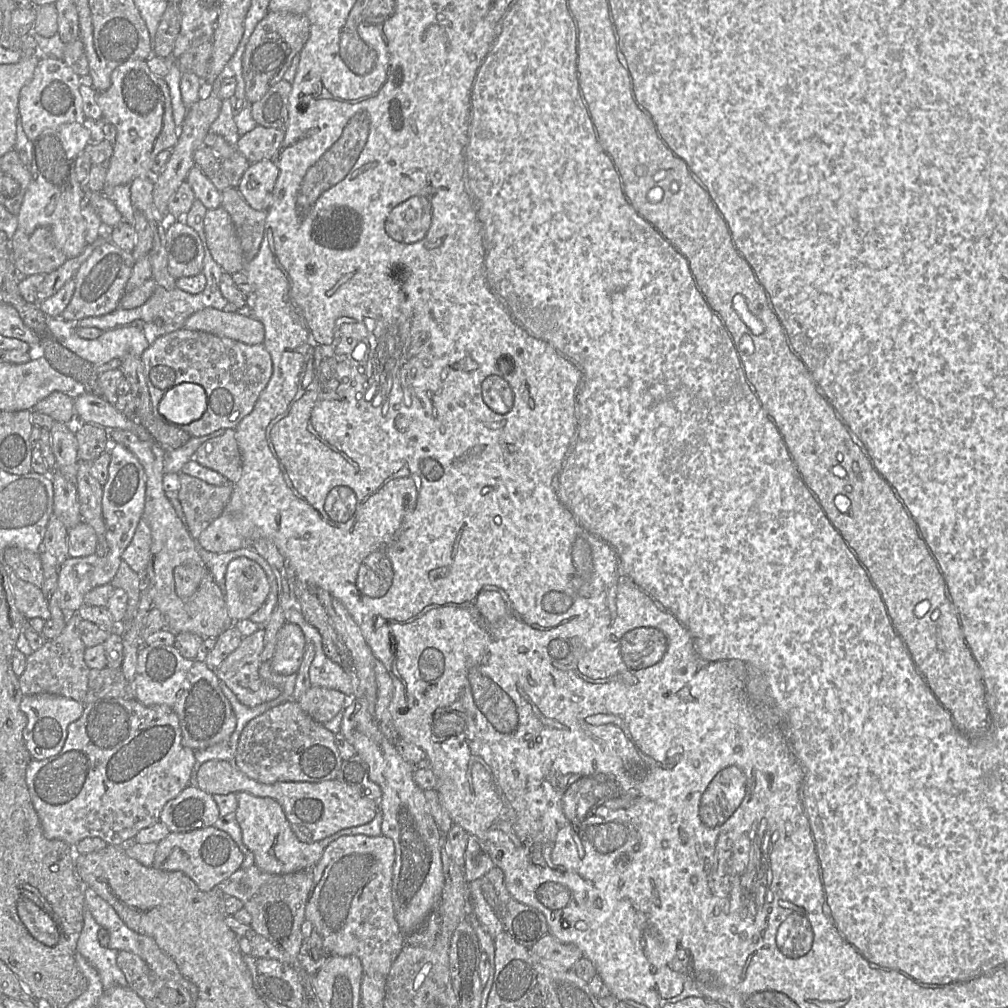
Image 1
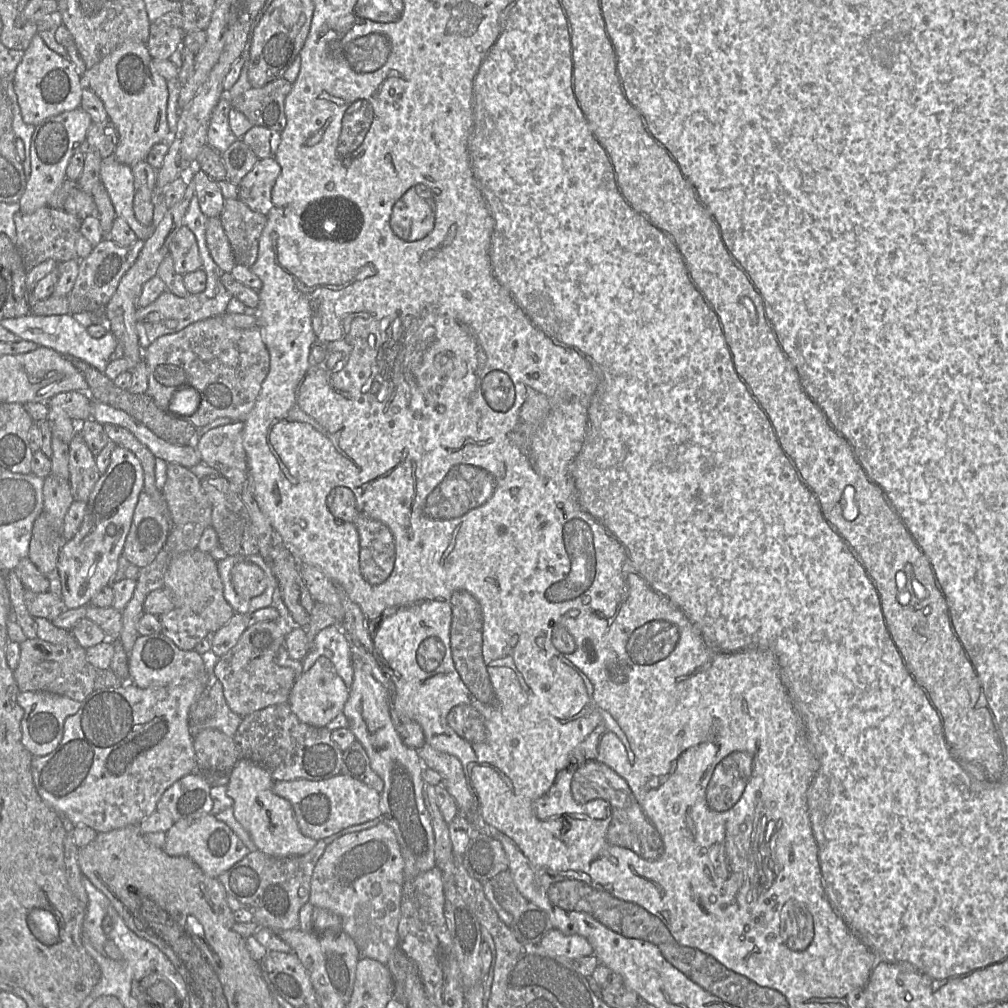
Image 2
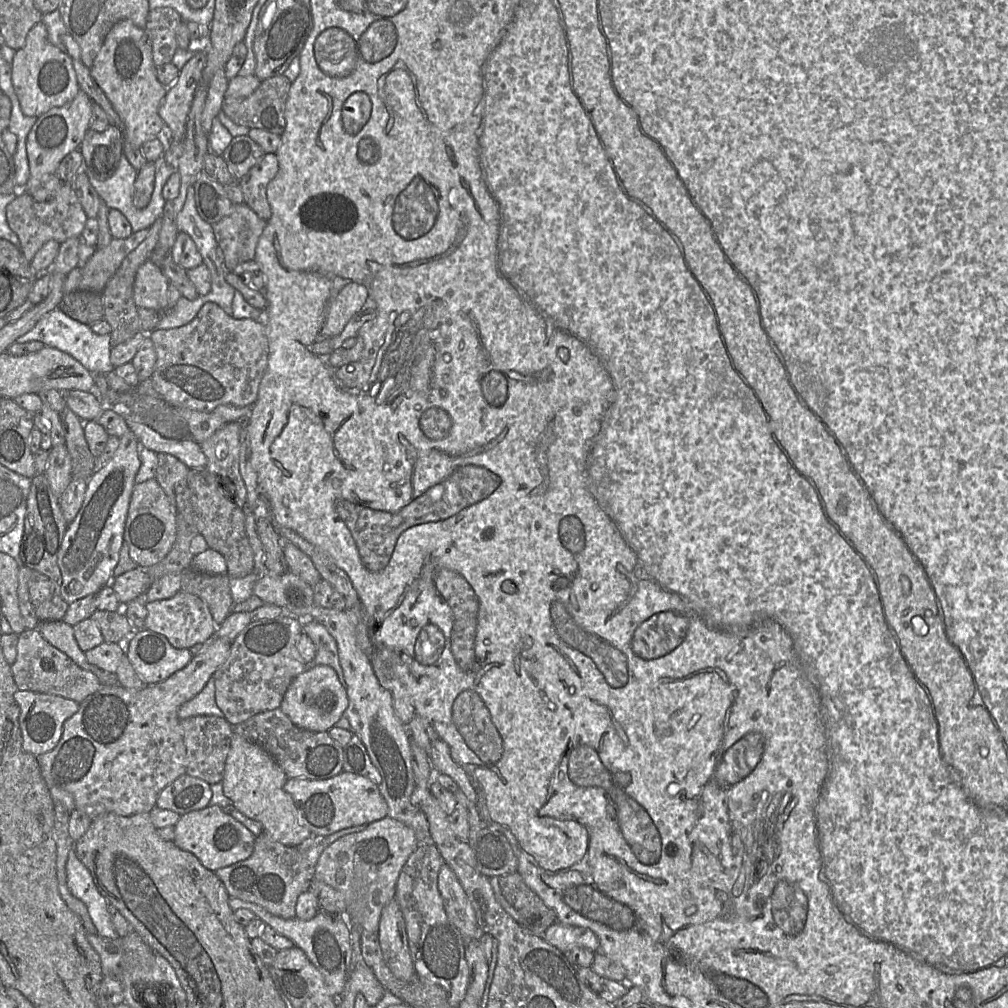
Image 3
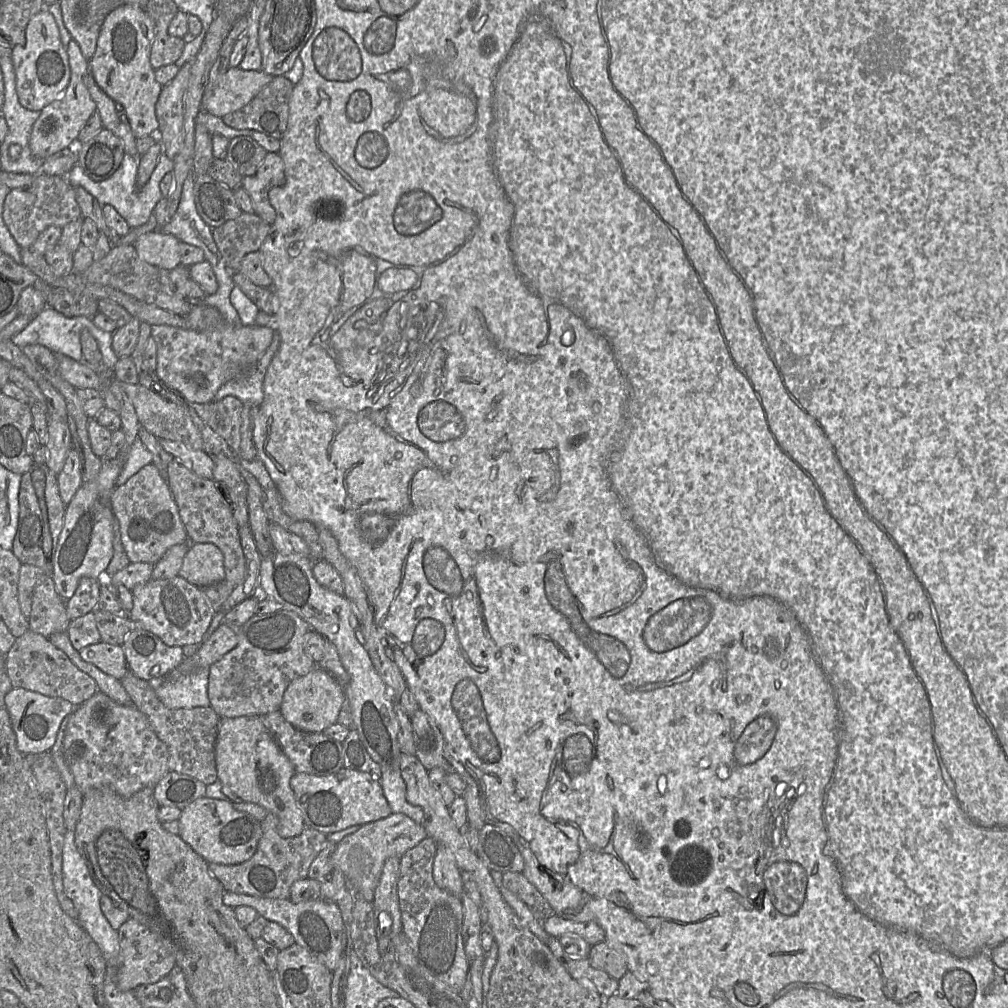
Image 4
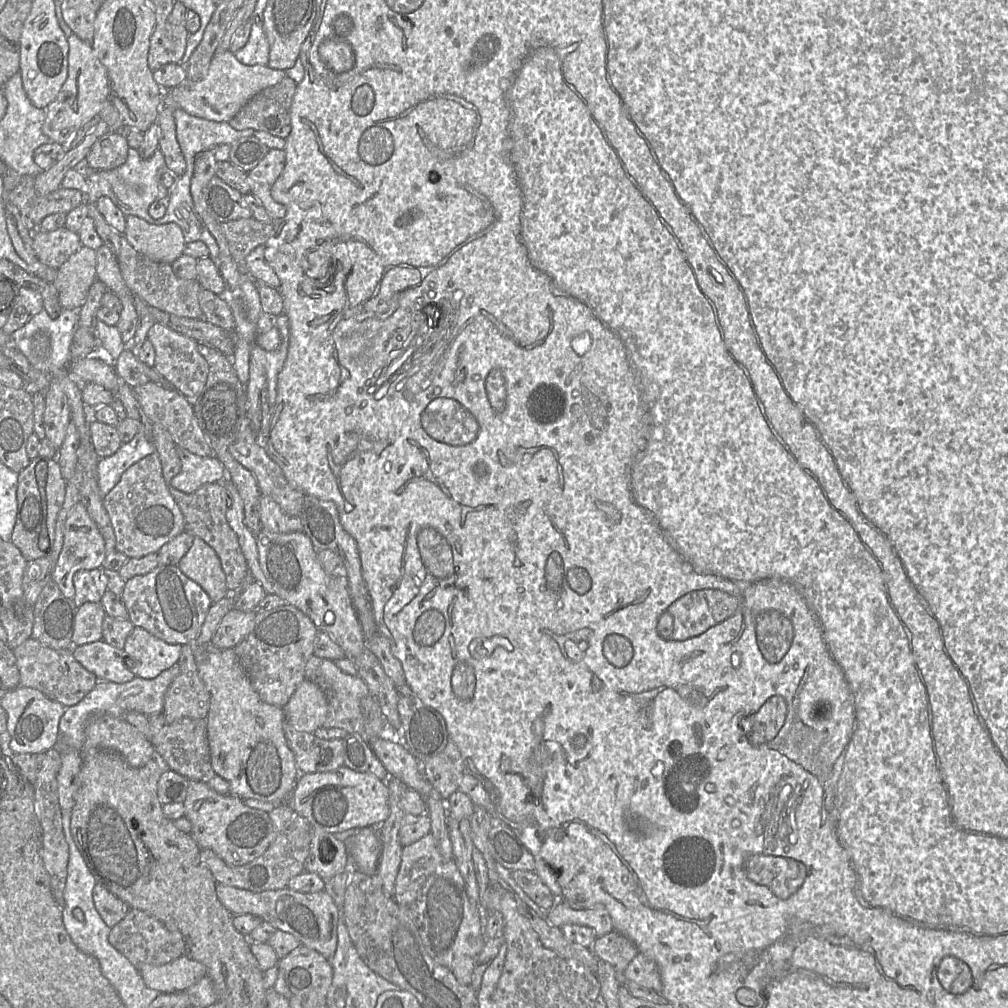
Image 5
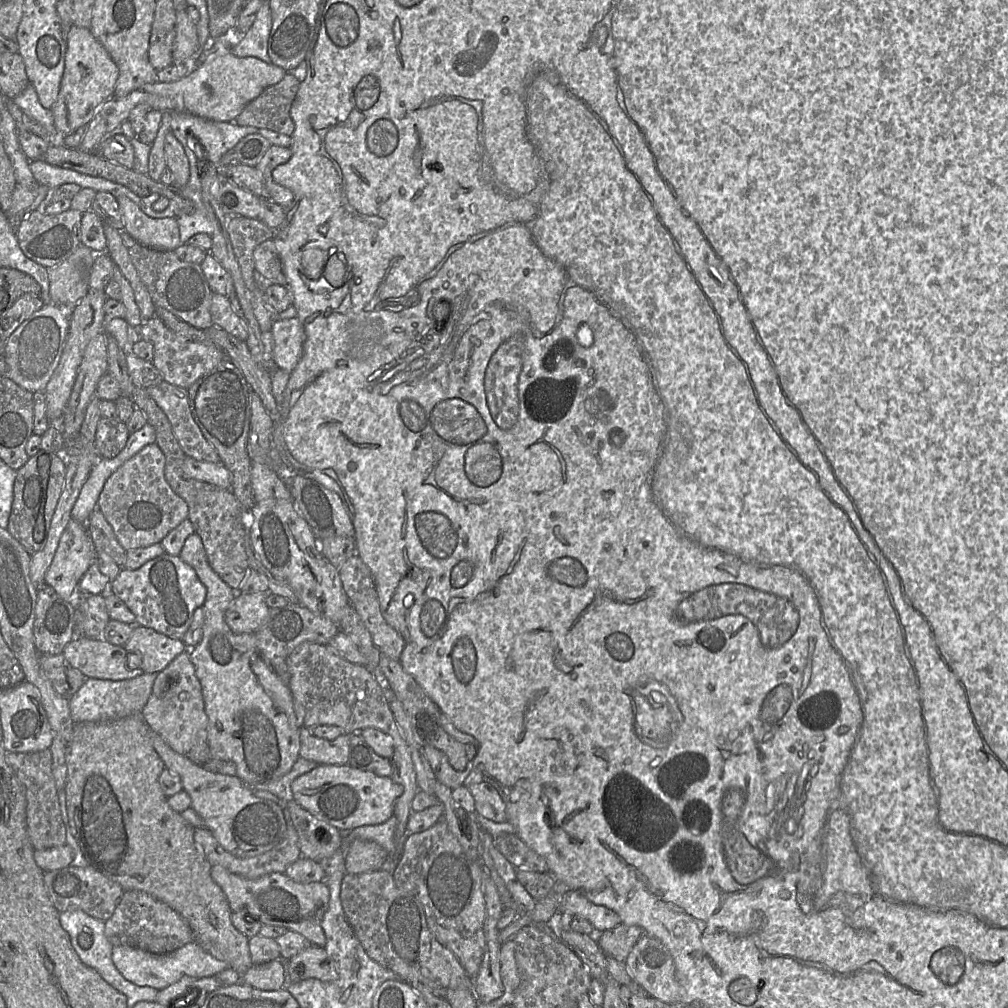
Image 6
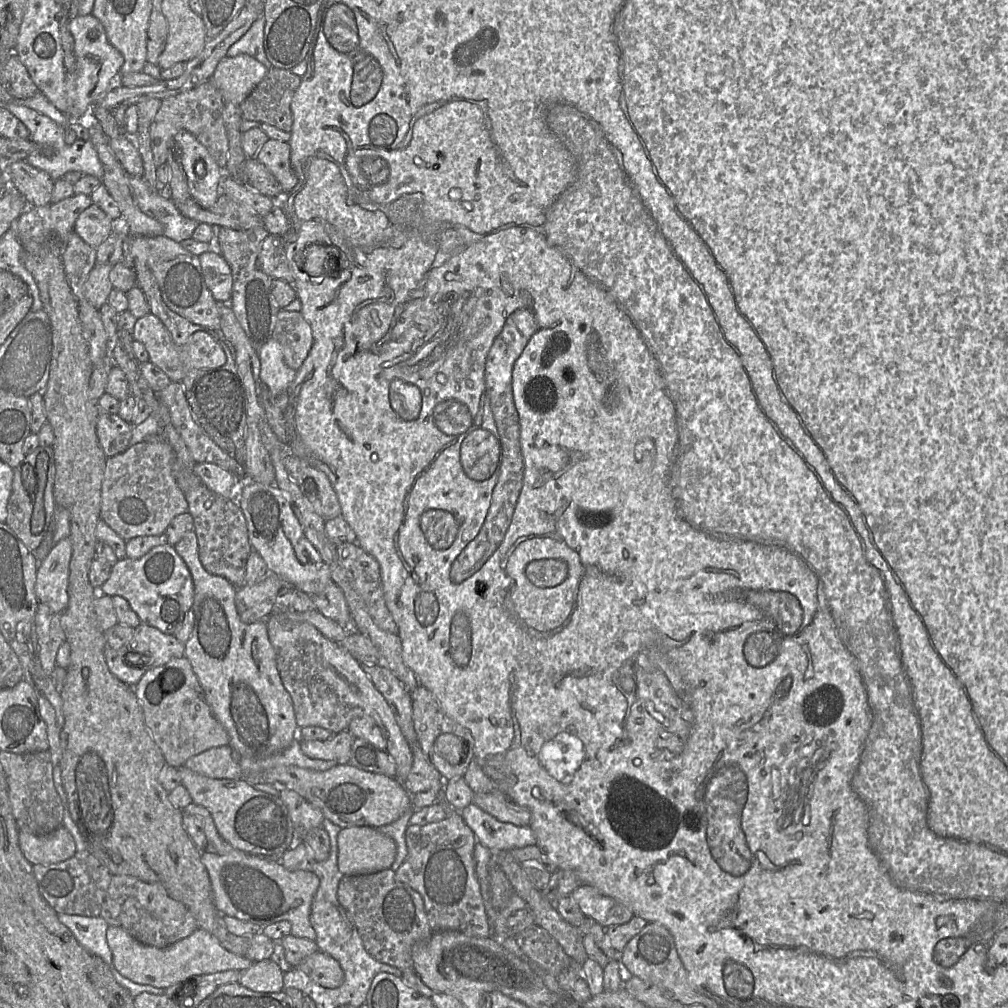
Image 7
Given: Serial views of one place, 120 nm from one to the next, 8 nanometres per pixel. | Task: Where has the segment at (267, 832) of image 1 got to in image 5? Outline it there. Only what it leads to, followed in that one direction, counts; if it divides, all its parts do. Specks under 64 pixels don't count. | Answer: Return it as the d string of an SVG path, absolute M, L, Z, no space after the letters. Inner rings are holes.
M211 644L206 646L204 653L199 655L197 671L210 695L206 722L211 765L215 773L229 783L230 794L240 799L256 799L276 805L287 803L300 771L284 735L283 708L260 699L232 648L218 649Z

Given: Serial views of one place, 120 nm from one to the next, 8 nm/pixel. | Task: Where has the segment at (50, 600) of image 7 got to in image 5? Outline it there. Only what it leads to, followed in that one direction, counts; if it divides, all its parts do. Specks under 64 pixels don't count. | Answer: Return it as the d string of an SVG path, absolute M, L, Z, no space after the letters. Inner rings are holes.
M77 502L68 514L65 522L63 546L51 579L58 585L67 598L73 598L75 589L73 577L79 570L101 569L105 559L105 542L95 522L89 516L82 502Z

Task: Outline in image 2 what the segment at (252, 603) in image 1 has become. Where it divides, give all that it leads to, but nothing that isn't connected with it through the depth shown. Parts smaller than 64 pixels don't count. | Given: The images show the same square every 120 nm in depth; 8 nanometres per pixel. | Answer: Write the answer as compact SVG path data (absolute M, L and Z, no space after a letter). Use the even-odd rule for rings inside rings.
M239 562L231 570L232 585L237 595L245 600L261 595L267 588L264 571L251 562Z

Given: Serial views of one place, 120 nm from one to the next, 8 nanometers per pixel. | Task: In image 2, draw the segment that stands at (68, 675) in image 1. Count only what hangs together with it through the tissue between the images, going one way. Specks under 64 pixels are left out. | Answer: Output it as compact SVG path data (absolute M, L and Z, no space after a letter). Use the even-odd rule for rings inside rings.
M69 635L62 644L53 644L38 637L24 640L20 643L20 660L13 674L20 692L42 691L82 702L94 691L97 671L88 662L86 649L73 635Z

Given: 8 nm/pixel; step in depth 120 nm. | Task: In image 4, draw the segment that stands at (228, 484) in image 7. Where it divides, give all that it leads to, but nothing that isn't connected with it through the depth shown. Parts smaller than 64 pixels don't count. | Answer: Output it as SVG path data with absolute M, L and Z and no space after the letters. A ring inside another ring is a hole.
M159 439L161 446L171 454L174 459L182 463L196 475L213 479L215 468L214 458L204 450L195 450L178 441Z

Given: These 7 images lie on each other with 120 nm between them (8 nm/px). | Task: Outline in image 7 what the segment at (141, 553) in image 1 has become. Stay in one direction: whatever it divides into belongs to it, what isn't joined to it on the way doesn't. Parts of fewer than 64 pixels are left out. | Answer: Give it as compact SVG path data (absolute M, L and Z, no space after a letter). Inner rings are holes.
M166 440L141 442L107 458L101 493L101 519L125 541L138 536L163 534L174 517L188 512L188 502L173 476L172 464L173 448Z

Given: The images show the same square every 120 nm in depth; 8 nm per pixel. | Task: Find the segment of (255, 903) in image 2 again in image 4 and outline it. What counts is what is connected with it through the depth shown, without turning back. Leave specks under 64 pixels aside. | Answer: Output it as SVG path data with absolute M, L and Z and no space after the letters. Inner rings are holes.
M268 813L261 822L262 836L256 852L240 864L208 863L210 873L222 884L225 891L261 898L290 899L291 885L308 877L309 868L328 841L327 835L305 826L299 836L283 838L277 831L278 821Z

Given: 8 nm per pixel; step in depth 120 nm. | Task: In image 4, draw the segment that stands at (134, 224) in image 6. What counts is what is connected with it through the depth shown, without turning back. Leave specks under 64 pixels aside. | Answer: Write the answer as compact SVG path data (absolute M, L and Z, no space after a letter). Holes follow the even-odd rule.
M152 231L141 235L133 245L139 257L152 265L167 270L181 265L180 241L174 235Z

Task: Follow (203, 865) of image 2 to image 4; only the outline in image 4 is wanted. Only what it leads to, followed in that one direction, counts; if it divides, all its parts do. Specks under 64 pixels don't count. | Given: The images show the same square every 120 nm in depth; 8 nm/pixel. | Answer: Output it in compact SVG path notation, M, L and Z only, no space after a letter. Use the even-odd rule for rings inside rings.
M206 796L196 799L182 809L178 821L179 836L207 863L234 865L245 862L256 852L262 836L261 822L236 810L230 800Z

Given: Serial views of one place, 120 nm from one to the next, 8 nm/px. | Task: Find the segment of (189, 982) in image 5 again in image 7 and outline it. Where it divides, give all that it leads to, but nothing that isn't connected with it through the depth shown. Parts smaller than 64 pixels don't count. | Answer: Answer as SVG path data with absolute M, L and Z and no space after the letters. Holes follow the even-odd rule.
M110 926L106 932L108 946L113 955L113 964L117 971L129 980L158 988L168 988L181 984L196 976L227 970L242 971L254 962L245 956L238 956L222 947L209 932L198 928L188 937L164 948L145 945L126 930Z

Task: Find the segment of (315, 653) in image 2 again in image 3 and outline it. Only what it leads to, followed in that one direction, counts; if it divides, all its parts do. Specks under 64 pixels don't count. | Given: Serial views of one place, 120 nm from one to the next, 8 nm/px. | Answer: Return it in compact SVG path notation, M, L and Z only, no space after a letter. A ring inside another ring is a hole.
M314 620L302 621L303 632L309 636L316 647L316 655L312 661L306 663L306 670L317 665L330 666L335 670L340 683L345 687L344 674L335 639L322 624Z

